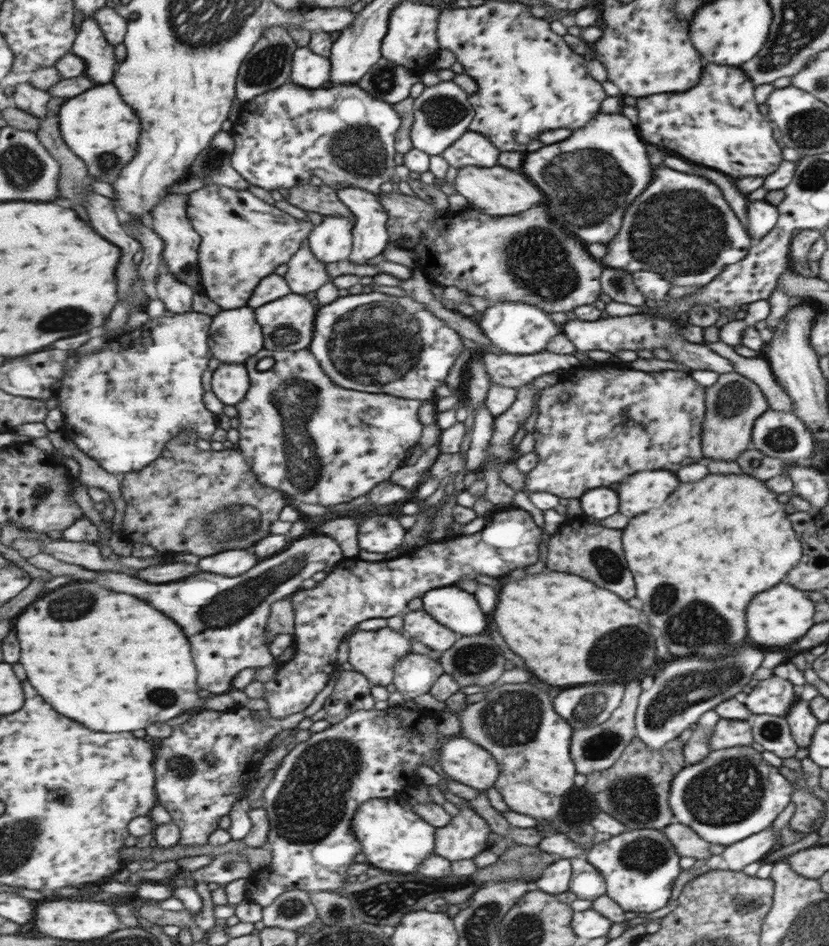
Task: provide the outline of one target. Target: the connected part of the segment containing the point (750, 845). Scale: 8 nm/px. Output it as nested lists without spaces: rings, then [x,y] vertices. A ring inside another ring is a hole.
[[[771,826],[738,841],[736,844],[724,847],[721,858],[727,870],[741,871],[743,866],[751,862],[760,862],[766,852],[771,850],[776,838],[773,837]]]

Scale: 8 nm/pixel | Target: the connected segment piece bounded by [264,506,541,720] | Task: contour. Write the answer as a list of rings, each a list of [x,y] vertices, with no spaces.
[[[519,507],[503,508],[488,514],[488,520],[479,532],[469,535],[458,535],[427,542],[413,554],[403,554],[388,560],[369,562],[361,559],[344,558],[326,575],[326,577],[311,589],[300,589],[291,597],[295,609],[295,653],[290,661],[279,665],[276,675],[264,682],[266,691],[264,700],[268,705],[268,713],[276,719],[288,720],[291,716],[303,712],[307,706],[313,704],[315,696],[331,682],[331,676],[327,678],[325,672],[319,674],[319,670],[327,670],[327,664],[336,665],[337,652],[341,646],[341,640],[348,636],[359,622],[369,618],[393,618],[406,612],[409,602],[415,598],[421,598],[434,588],[455,585],[461,578],[475,578],[477,574],[485,576],[503,576],[519,566],[529,566],[537,560],[537,542],[539,542],[539,528],[531,522],[531,516]]]

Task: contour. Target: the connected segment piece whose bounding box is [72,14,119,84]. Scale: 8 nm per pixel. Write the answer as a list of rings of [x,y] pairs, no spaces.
[[[89,15],[80,24],[73,53],[87,62],[87,76],[97,84],[109,84],[117,70],[115,48],[106,39],[96,15]]]

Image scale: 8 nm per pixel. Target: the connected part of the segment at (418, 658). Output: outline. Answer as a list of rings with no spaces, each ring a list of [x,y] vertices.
[[[411,653],[398,662],[394,686],[405,699],[425,694],[443,674],[440,663],[426,654]]]

